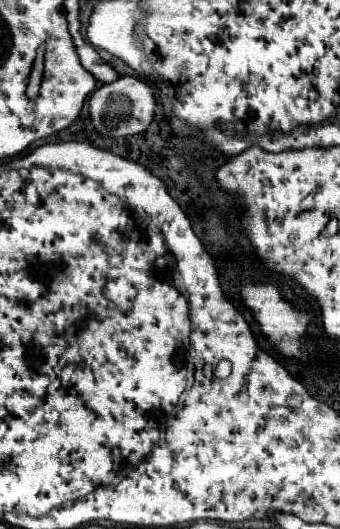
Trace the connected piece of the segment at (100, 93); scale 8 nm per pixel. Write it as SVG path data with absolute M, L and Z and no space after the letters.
M119 77L117 81L95 89L89 97L91 123L97 129L97 133L107 137L113 135L117 139L143 133L153 121L153 113L155 113L155 95L151 87L137 77Z

